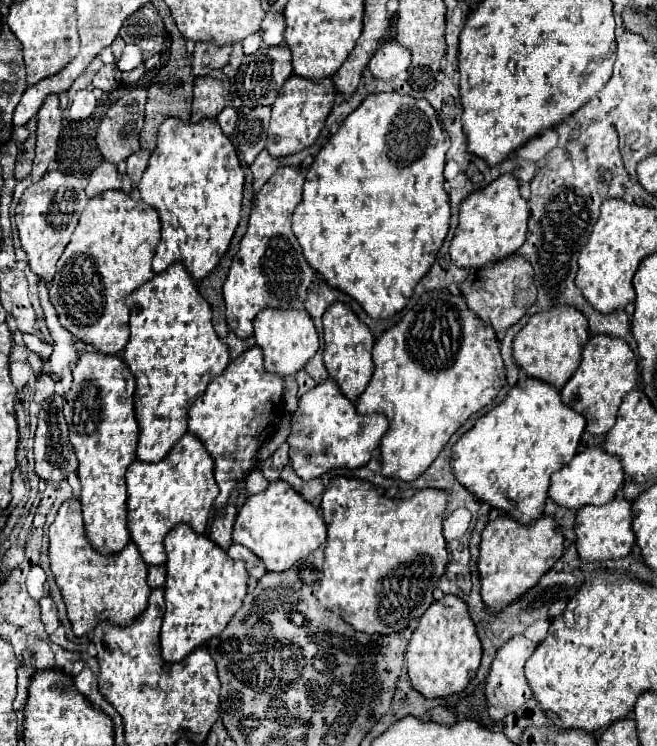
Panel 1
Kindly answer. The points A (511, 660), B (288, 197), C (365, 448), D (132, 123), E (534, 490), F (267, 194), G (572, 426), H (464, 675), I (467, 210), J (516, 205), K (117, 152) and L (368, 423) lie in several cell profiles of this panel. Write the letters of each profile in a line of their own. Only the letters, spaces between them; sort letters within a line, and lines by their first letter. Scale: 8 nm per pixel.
A
B F
C L
D K
E G
H
I J

